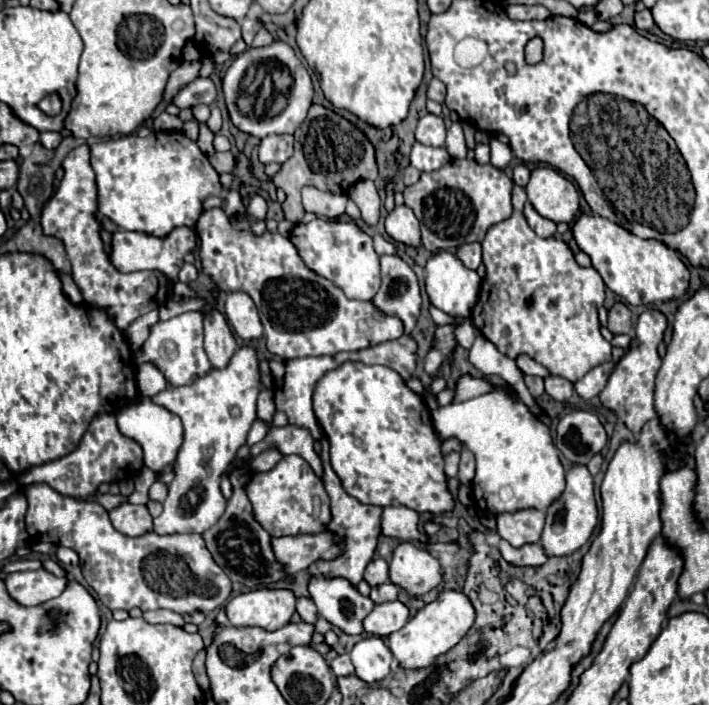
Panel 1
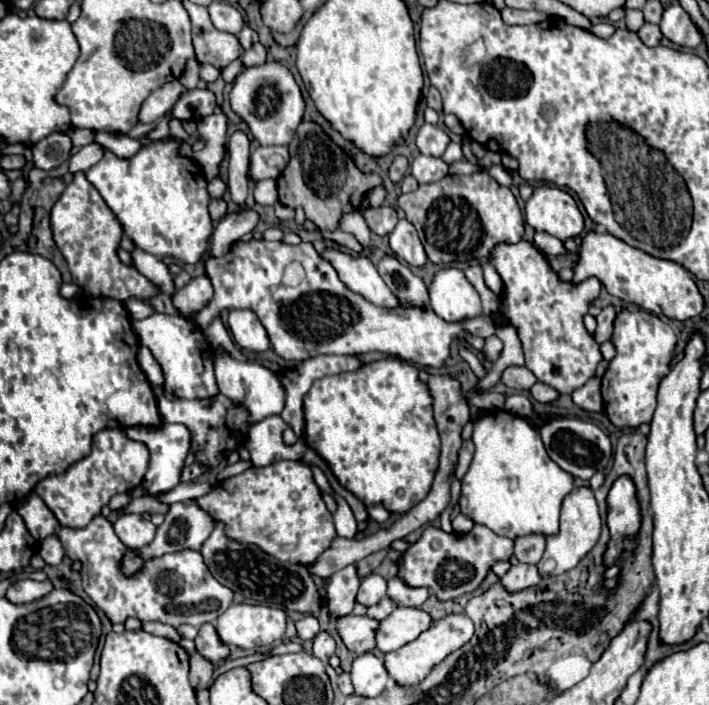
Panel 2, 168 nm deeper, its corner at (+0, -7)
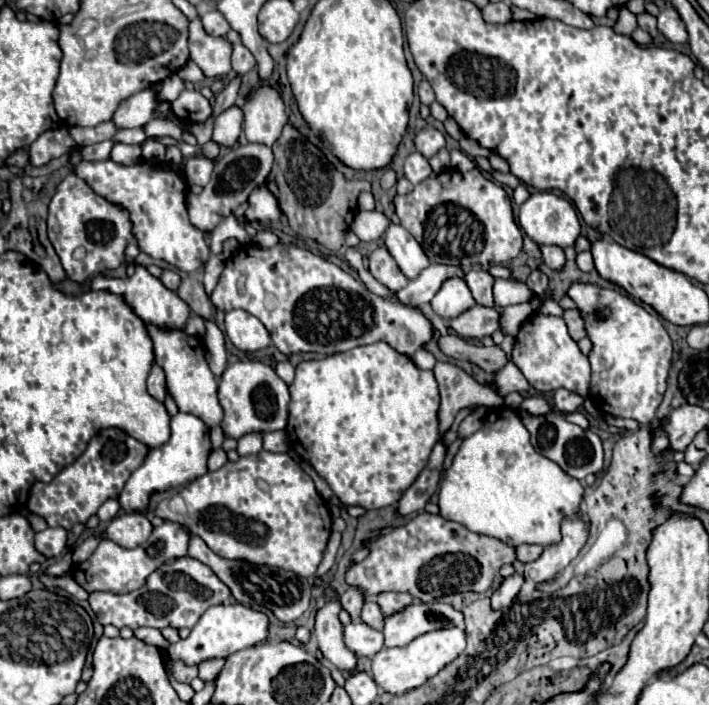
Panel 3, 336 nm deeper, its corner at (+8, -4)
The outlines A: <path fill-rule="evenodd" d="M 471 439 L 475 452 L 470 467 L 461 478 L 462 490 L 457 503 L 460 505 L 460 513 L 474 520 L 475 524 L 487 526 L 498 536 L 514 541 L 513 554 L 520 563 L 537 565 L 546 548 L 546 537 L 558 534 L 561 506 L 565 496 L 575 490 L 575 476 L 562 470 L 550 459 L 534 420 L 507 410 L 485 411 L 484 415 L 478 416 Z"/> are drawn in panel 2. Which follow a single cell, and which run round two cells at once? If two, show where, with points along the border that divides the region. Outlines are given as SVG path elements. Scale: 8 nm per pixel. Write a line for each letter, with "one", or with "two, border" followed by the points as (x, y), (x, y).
A: two, border (545, 537), (541, 533), (531, 533), (521, 535), (515, 541)

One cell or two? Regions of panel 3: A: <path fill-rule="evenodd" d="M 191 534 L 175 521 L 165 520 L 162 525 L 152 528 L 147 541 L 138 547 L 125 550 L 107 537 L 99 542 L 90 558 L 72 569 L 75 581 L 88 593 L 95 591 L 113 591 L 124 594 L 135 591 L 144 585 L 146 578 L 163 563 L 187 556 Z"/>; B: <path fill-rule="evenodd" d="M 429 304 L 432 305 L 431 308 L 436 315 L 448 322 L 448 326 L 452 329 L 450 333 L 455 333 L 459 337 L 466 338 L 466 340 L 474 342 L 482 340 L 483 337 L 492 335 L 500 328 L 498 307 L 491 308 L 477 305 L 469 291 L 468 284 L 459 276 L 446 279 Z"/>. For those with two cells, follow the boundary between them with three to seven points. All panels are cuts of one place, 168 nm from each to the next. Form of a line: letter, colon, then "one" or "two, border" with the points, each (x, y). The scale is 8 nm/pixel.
A: one
B: two, border (476, 305), (474, 304), (460, 314), (453, 316), (448, 322)

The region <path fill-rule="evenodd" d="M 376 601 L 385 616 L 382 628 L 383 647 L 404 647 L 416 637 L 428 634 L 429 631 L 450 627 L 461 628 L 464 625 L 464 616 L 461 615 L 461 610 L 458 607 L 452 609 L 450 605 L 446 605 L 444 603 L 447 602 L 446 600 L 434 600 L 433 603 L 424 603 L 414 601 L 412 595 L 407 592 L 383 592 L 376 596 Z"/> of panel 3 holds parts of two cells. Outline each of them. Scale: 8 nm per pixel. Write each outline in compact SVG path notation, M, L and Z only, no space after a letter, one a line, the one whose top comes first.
M383 592L376 596L376 601L385 616L410 605L414 602L414 598L407 592Z
M446 600L433 603L414 601L391 615L385 615L382 633L387 648L404 647L420 635L435 629L463 627L464 616L456 607L446 605Z

